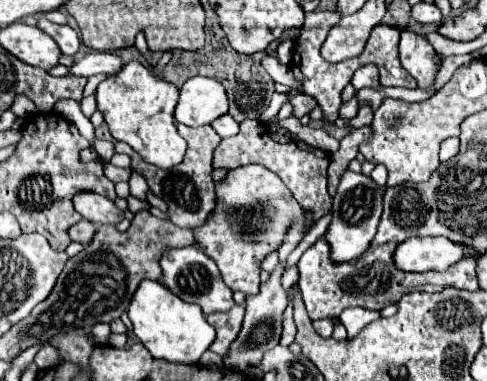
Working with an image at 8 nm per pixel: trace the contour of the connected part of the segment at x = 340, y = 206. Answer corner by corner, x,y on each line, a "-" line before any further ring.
347,171
341,177
337,195
333,197
333,219
325,233
325,241
331,247
333,263
341,265
341,263
355,261
367,251
367,247
371,245
377,233
381,209
383,209
383,191
375,185
371,177
365,177
363,173
353,173
353,171

